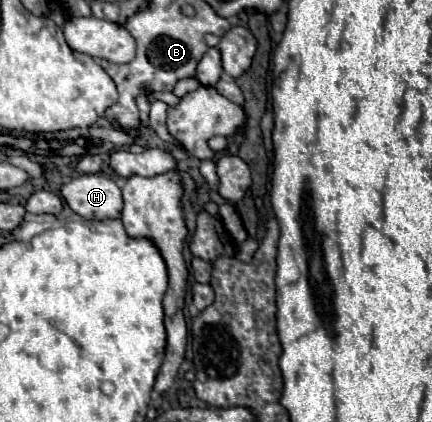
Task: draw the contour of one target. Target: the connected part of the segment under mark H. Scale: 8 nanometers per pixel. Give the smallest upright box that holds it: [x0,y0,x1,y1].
[61,174,123,220]

